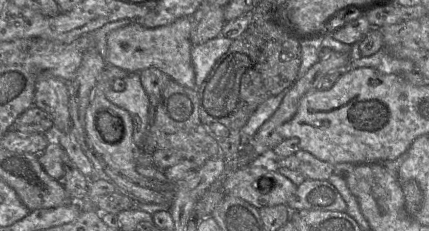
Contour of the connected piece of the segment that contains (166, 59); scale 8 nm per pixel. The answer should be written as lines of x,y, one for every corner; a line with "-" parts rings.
191,16
177,19
173,23
156,28
145,27
138,22
112,31
107,37
108,50
105,51
105,61
107,65
113,65
127,72
141,72
144,69
155,67
166,73
172,80
177,83
197,90
195,81
195,71
191,60
191,50
193,44
190,41

